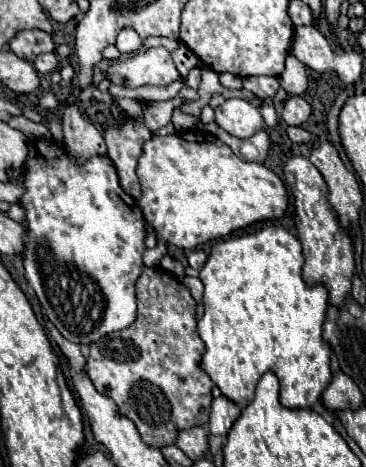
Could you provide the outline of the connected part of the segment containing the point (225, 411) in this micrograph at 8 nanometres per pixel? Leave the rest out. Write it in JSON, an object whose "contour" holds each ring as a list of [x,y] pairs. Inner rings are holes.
{"contour":[[[225,396],[215,398],[213,406],[211,406],[209,432],[213,436],[227,436],[229,428],[233,426],[233,422],[237,420],[239,414],[241,414],[241,408],[237,404],[233,404],[231,400],[227,400]]]}

